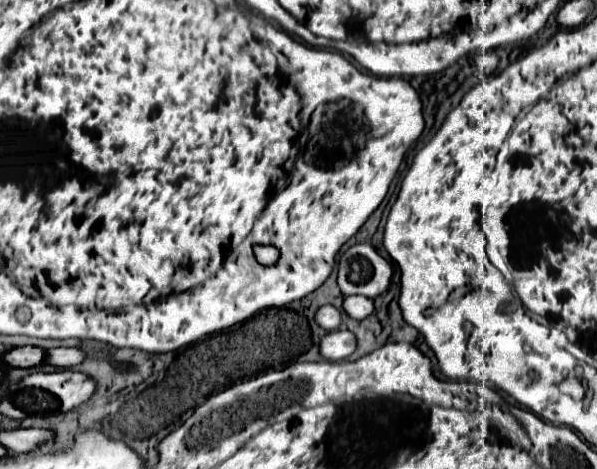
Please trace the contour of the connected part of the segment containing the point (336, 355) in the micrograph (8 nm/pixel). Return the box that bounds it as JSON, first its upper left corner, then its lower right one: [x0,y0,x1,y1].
[319,330,357,360]

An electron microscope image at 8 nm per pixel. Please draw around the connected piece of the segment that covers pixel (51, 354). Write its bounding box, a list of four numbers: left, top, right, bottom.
[45,348,83,368]

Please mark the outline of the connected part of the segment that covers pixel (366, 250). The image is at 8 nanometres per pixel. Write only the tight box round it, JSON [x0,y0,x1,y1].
[337,242,393,298]

